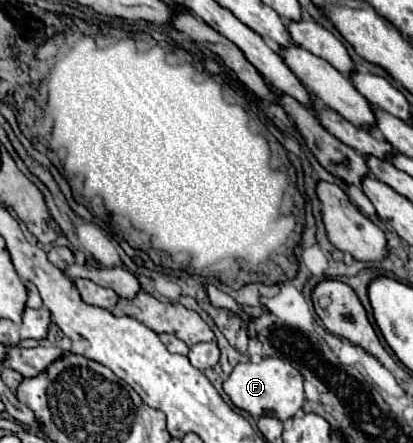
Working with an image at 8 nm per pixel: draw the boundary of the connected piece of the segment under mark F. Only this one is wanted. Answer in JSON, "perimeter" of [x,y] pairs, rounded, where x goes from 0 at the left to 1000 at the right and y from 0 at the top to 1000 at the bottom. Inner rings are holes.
{"perimeter":[[[646,806],[627,819],[579,819],[579,828],[569,828],[559,851],[545,860],[540,878],[569,919],[608,932],[613,941],[637,937],[637,928],[661,928],[651,937],[690,950],[709,941],[714,928],[729,923],[738,910],[734,847],[705,819],[671,806]]]}

